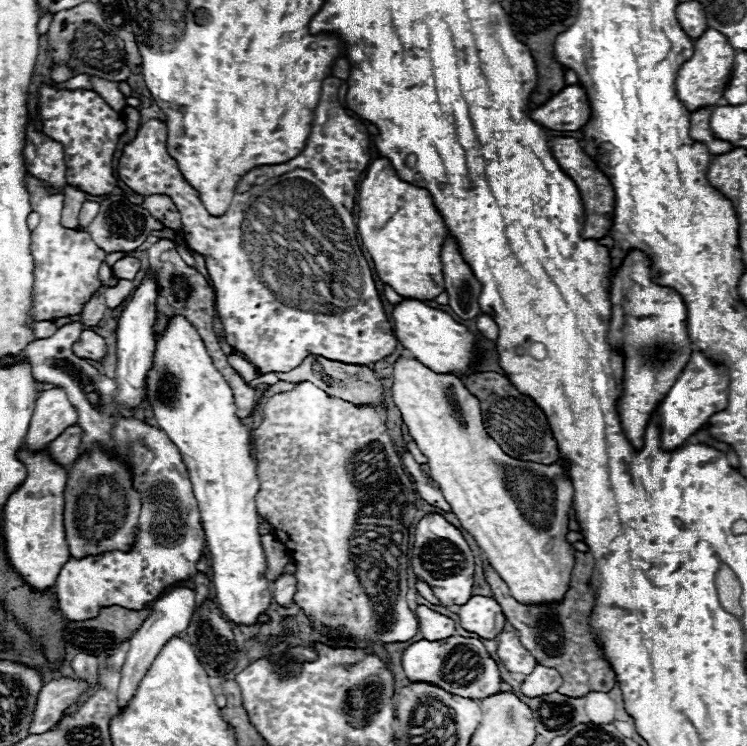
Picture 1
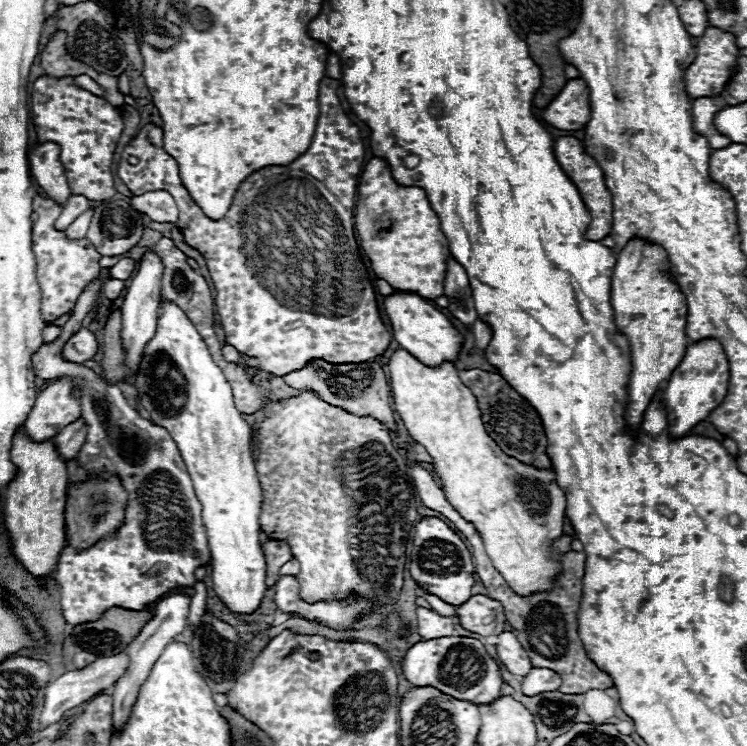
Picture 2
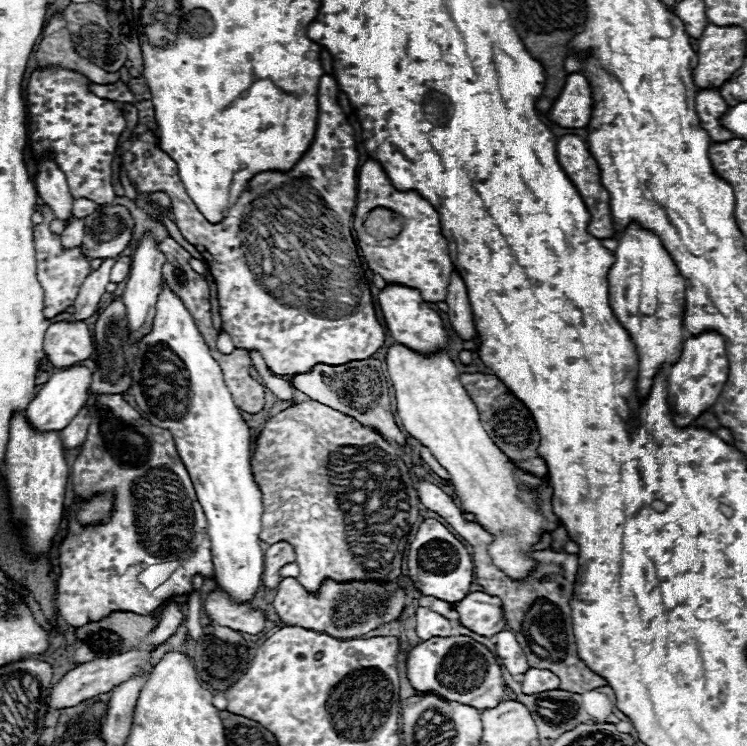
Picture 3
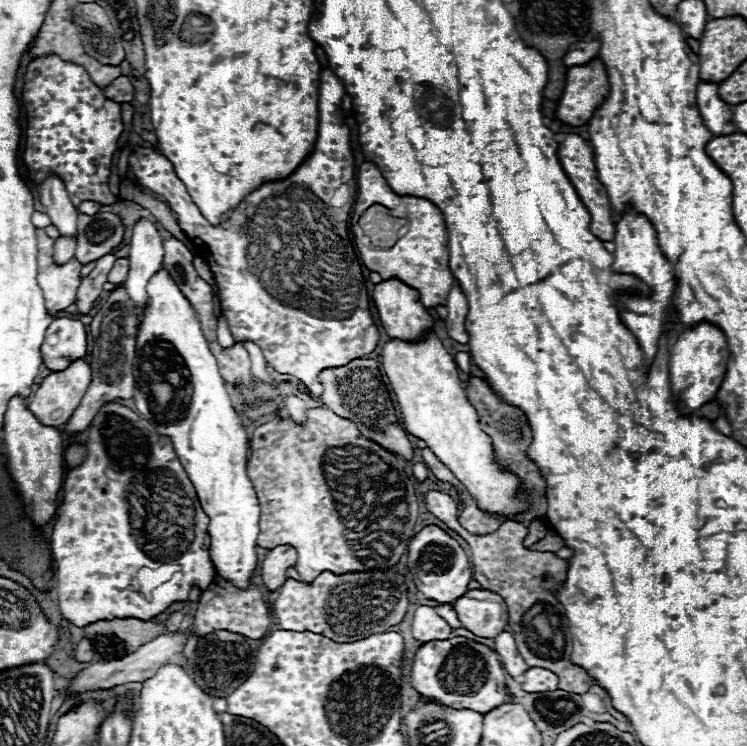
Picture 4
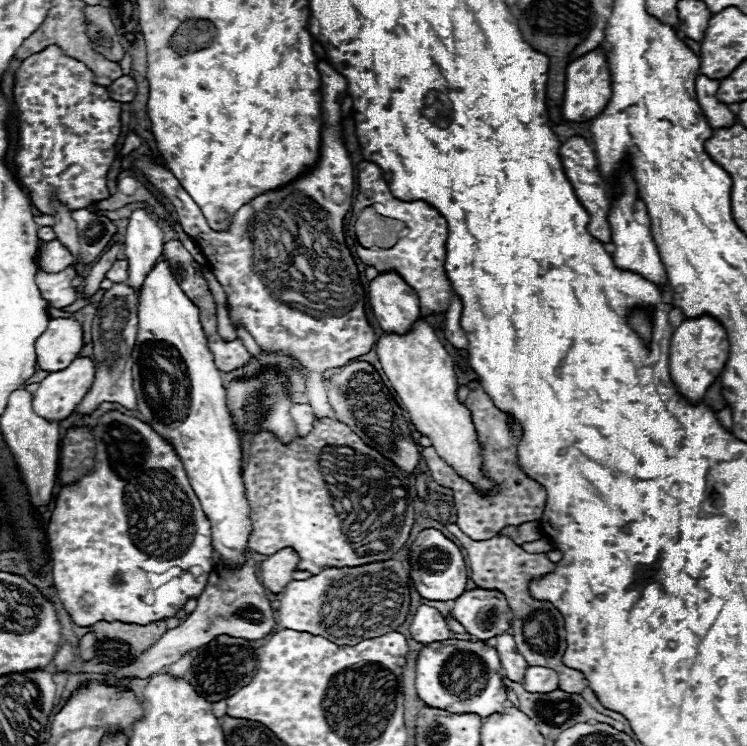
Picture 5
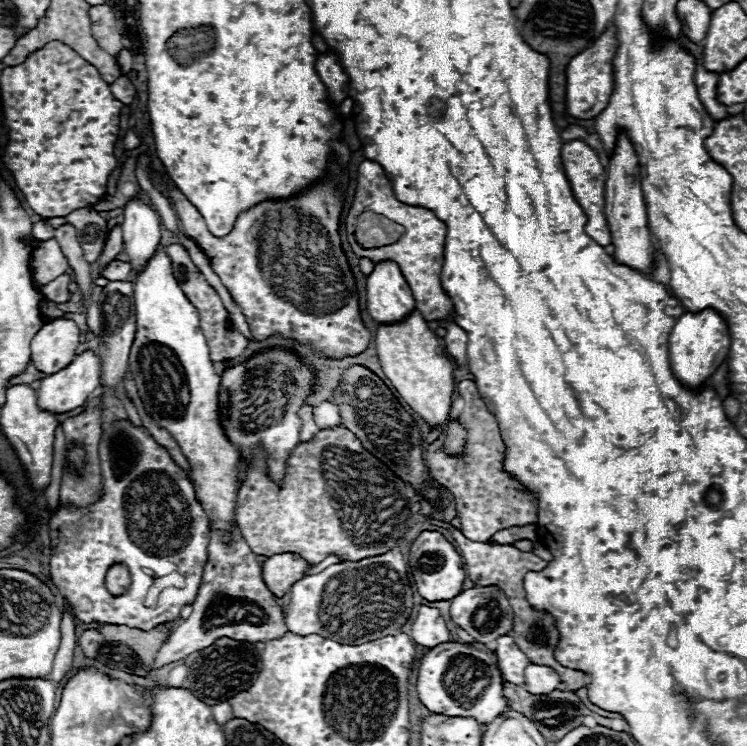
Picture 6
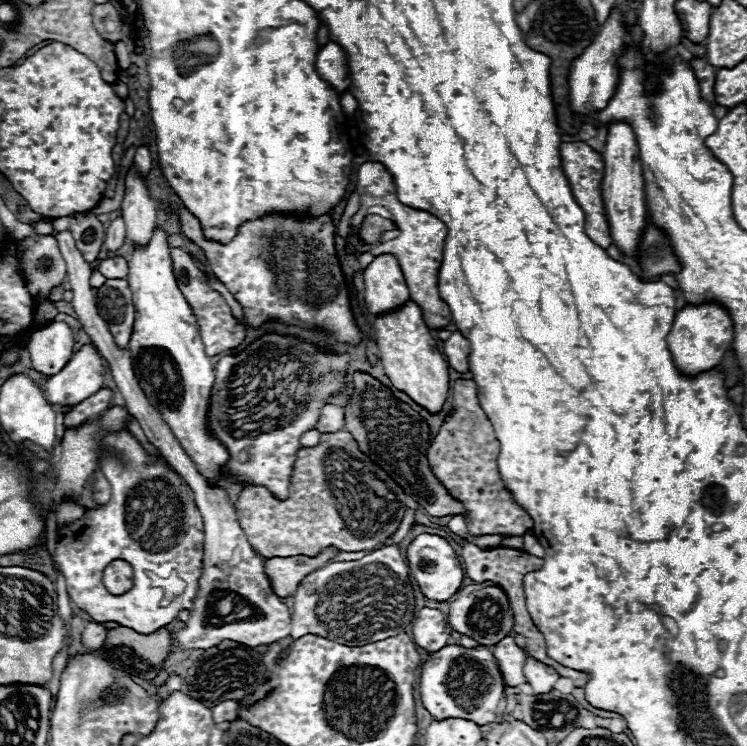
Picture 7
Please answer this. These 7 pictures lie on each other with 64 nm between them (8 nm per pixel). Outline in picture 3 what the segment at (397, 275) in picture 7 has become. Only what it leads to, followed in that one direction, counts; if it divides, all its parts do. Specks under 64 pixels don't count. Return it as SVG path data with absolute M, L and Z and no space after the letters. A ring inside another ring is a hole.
M388 284L384 290L380 290L378 294L378 304L382 308L384 320L386 320L386 328L390 330L390 336L420 354L434 354L438 350L446 350L448 344L448 332L444 328L442 318L438 316L438 312L434 312L428 302L422 300L420 292L414 288L406 288L406 286L398 286L398 284Z

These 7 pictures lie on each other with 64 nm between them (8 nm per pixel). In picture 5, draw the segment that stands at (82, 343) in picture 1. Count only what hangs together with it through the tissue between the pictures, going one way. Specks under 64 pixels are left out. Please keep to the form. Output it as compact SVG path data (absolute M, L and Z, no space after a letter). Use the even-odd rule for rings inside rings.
M52 318L46 332L36 342L36 356L38 356L38 368L48 372L58 372L58 368L66 368L80 354L84 346L84 332L80 322L72 318Z

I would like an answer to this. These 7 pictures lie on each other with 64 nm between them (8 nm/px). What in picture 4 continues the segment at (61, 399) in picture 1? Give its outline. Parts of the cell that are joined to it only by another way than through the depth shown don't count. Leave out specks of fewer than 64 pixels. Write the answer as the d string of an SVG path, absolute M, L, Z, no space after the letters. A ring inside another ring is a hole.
M76 360L66 370L52 372L50 376L44 378L44 382L40 384L40 388L32 394L32 398L28 402L28 410L44 426L56 426L56 428L58 426L64 426L70 420L70 416L74 414L74 410L80 406L80 402L84 398L84 392L86 392L86 388L90 384L90 380L92 380L90 366L84 360Z

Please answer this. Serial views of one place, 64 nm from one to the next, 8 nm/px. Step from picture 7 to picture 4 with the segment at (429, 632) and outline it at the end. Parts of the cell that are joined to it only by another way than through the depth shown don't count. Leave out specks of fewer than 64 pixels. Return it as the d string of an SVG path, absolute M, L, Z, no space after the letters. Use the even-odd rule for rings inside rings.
M418 606L414 612L412 634L420 642L446 640L452 636L452 628L444 618L440 618L436 614L436 610L432 606Z

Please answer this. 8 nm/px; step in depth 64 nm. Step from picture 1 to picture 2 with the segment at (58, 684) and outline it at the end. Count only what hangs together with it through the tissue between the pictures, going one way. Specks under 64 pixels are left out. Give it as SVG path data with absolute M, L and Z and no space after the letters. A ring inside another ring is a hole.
M116 654L116 656L110 656L110 658L96 660L94 664L86 666L84 670L66 672L60 678L56 678L54 682L50 682L46 686L46 692L44 692L44 706L42 706L42 714L40 714L40 730L62 722L64 712L68 712L70 708L74 708L74 706L90 700L98 692L110 688L126 672L126 668L128 668L128 656L126 654Z

